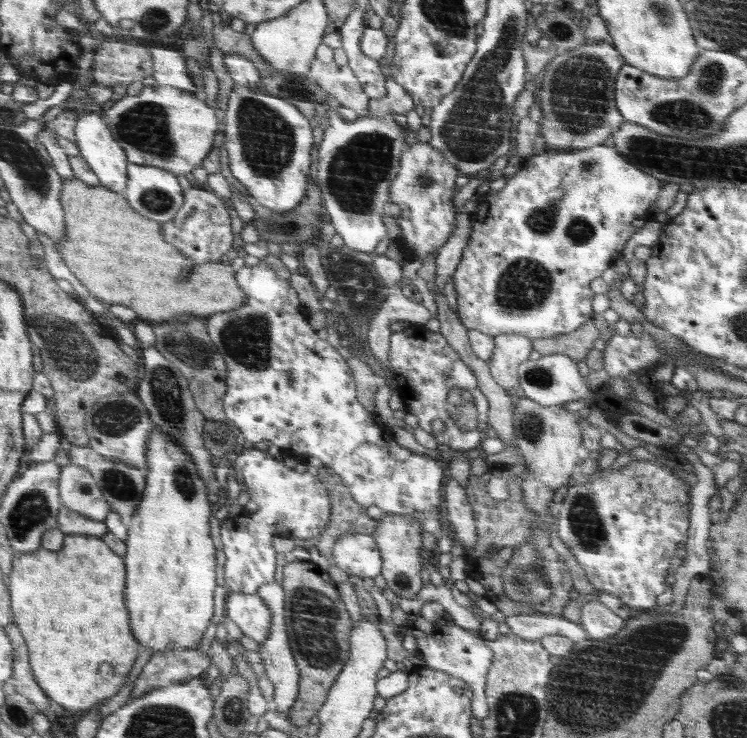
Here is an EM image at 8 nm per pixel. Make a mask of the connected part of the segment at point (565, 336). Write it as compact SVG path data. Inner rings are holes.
M592 322L580 326L572 333L558 333L553 337L546 337L535 341L535 350L541 356L563 353L579 361L584 361L591 353L590 348L596 342L598 330Z

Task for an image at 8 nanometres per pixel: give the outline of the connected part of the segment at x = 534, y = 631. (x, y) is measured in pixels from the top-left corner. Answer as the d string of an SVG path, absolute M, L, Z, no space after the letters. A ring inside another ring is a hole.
M523 614L505 618L507 628L516 636L527 640L539 641L546 635L560 635L580 642L587 636L579 623L572 622L563 616L553 614Z

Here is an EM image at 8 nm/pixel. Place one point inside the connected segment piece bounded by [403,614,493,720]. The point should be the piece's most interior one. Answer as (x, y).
(442, 646)

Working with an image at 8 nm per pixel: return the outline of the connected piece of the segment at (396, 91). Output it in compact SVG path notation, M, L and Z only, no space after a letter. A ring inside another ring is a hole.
M385 79L386 94L382 98L371 99L368 102L370 117L386 116L396 113L401 119L407 112L414 110L414 102L409 92L394 79Z

